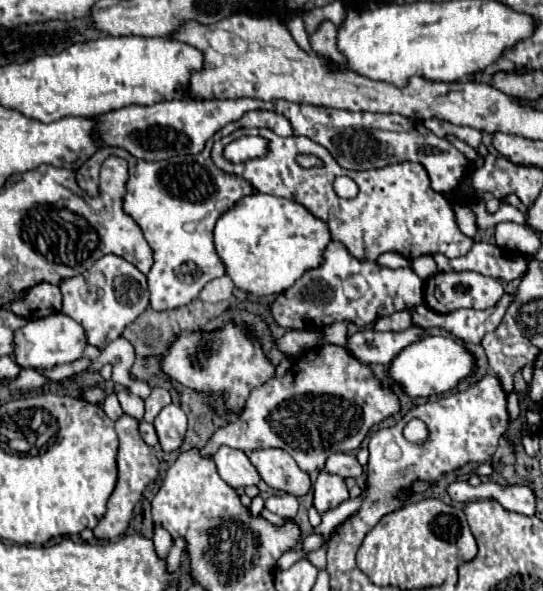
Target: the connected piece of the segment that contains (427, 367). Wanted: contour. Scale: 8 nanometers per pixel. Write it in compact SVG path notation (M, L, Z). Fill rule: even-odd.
M430 334L412 342L412 346L400 350L400 354L396 354L396 358L388 366L388 376L392 378L392 382L400 386L400 390L410 398L428 398L448 392L470 374L474 374L474 358L470 356L470 352L466 352L462 342L458 342L456 338L440 334Z

